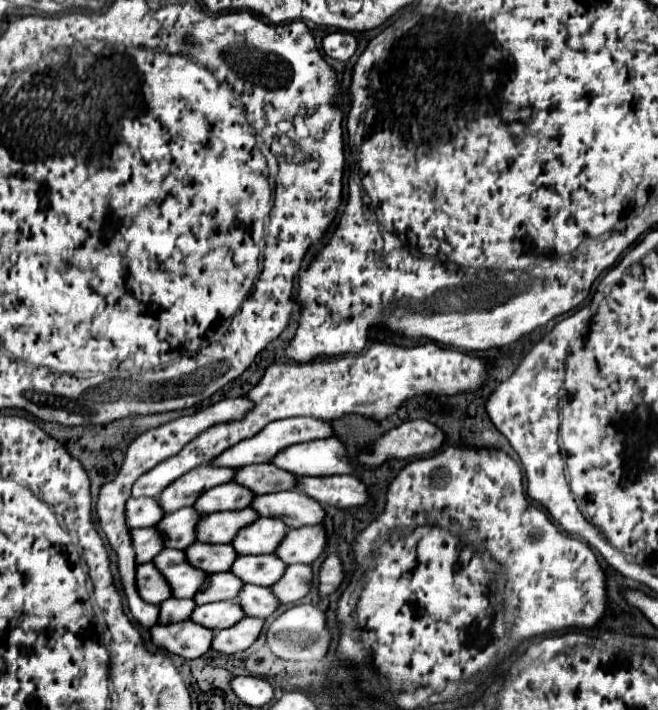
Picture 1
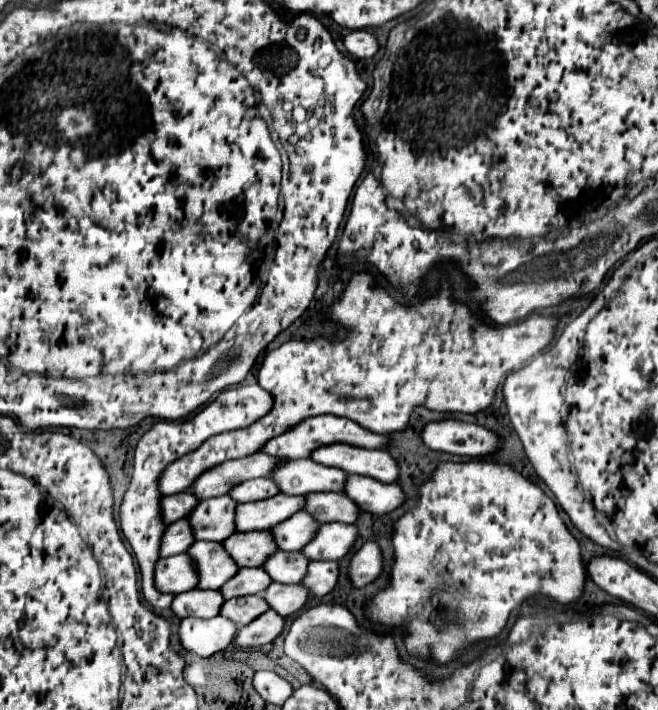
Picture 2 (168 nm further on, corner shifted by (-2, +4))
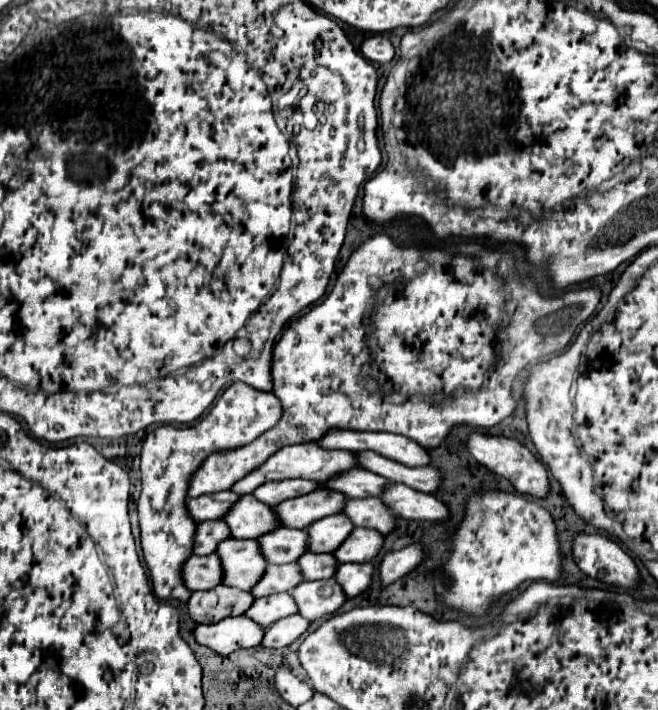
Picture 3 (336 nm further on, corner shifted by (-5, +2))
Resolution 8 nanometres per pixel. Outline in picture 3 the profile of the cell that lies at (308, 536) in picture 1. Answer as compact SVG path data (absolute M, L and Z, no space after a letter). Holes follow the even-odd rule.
M354 527L350 537L332 553L338 563L364 563L376 557L384 537L374 529Z

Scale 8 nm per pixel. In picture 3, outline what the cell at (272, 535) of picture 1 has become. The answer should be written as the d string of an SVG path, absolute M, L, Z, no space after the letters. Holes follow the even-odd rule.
M342 513L322 517L304 529L308 533L308 551L310 553L332 553L350 535L352 529L354 525L346 521Z

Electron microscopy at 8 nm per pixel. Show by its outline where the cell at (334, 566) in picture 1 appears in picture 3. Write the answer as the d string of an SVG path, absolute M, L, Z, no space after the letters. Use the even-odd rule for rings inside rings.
M410 545L400 551L388 551L380 561L380 581L384 587L392 585L396 579L410 573L424 559L422 549L418 545Z

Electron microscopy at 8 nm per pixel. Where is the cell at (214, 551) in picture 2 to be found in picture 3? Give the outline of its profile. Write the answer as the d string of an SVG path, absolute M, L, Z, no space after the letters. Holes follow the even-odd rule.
M224 539L216 547L216 555L222 563L222 585L238 587L242 591L250 591L250 585L262 577L262 569L266 567L258 543L250 539Z

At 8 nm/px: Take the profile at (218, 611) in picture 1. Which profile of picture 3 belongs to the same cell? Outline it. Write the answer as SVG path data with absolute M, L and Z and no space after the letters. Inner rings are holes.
M276 593L276 595L256 599L244 615L250 617L260 627L268 627L274 621L278 621L278 619L282 619L286 615L292 615L296 611L298 609L294 605L294 599L288 593Z

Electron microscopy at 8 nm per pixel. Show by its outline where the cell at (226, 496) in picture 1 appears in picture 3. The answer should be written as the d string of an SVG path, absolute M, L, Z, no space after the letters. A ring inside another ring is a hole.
M284 479L284 481L274 481L274 483L264 483L260 485L252 495L274 507L286 499L292 499L292 497L298 497L298 495L304 495L304 493L310 493L318 487L316 481L306 481L306 479Z

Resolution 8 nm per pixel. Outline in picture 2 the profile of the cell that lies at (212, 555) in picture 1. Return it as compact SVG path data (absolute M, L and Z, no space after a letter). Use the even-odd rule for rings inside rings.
M247 531L235 533L223 541L227 553L239 567L263 565L279 547L271 537L271 531Z

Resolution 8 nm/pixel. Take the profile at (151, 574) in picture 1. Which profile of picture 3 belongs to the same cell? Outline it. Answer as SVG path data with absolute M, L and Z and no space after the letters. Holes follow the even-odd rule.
M190 555L182 565L182 579L190 591L212 589L222 581L222 569L218 565L218 555Z

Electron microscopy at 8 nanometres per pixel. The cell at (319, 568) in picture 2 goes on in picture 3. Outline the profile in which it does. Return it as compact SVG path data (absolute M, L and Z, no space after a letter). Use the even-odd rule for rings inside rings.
M338 563L334 579L342 587L346 597L356 597L370 585L372 565L370 563Z

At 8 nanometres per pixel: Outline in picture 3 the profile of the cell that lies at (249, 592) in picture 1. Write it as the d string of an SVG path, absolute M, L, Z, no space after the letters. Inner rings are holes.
M334 579L302 581L290 591L290 595L296 601L298 613L310 621L332 615L346 601L342 587Z

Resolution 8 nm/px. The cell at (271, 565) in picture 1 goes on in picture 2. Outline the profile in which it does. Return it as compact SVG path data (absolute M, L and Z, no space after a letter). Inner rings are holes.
M277 551L263 567L279 583L299 583L307 575L307 563L309 559L299 551Z

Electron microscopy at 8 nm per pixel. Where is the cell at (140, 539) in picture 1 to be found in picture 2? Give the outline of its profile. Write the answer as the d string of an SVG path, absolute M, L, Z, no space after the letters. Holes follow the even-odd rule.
M179 519L175 523L171 523L163 535L163 543L161 543L161 557L169 557L169 555L179 555L185 553L187 547L191 547L191 543L195 543L191 525L187 523L187 519Z

